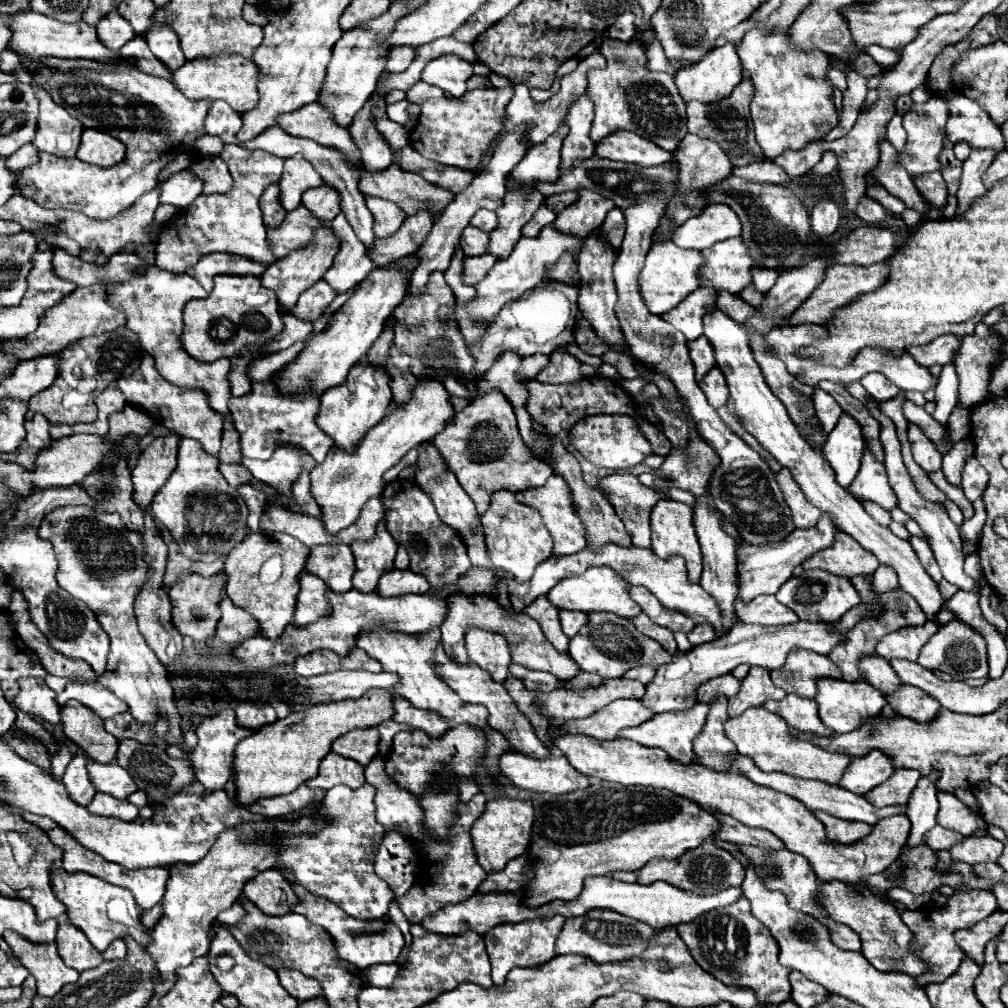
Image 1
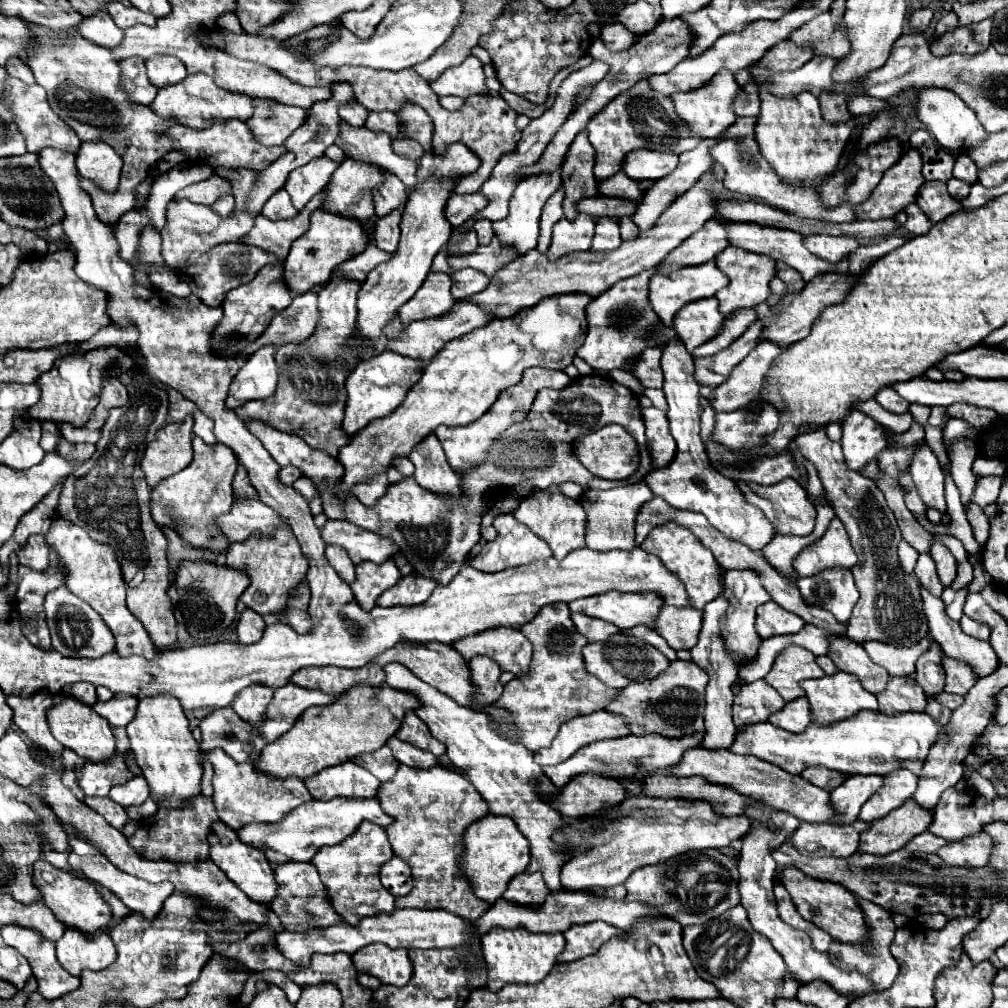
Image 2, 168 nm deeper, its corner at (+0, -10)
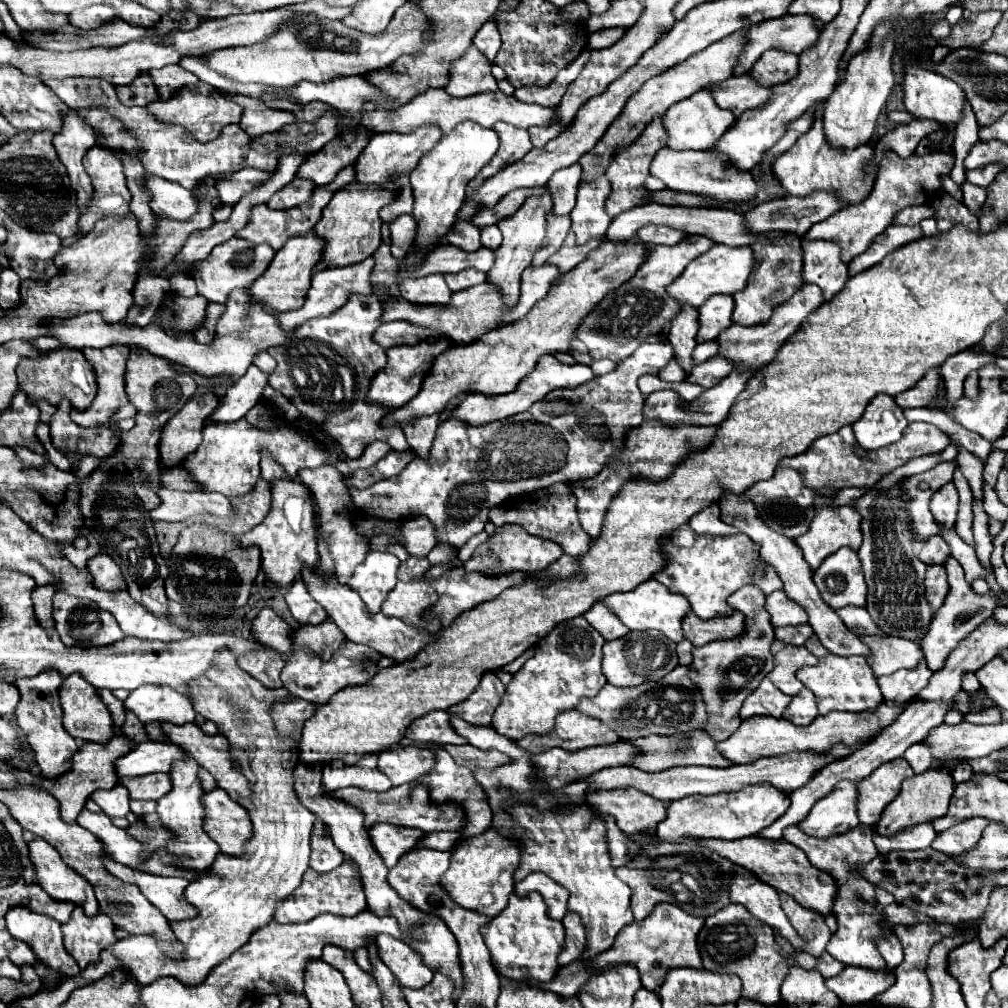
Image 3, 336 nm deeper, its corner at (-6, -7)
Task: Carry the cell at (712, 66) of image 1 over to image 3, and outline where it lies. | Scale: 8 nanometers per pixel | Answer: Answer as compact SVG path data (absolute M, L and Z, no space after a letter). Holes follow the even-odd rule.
M702 89L698 93L694 93L690 99L684 99L680 103L676 103L674 107L670 107L670 111L666 111L666 115L662 117L664 121L664 129L668 133L668 143L666 147L674 149L674 151L682 151L682 149L694 149L694 151L708 151L714 149L714 143L718 143L718 139L734 125L734 113L720 109L710 91Z

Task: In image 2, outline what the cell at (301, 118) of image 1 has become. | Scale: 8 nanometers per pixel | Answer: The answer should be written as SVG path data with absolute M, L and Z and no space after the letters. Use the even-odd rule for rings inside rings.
M256 100L256 110L246 124L260 144L282 146L284 140L296 128L300 128L304 120L306 120L304 108L286 106L286 104L268 102L268 100Z

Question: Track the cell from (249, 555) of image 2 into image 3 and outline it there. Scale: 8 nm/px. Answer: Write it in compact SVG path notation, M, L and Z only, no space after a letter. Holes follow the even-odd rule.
M300 481L270 483L272 507L260 525L240 537L242 547L258 545L262 551L262 565L268 579L276 585L290 585L300 577L302 565L318 563L318 531L314 531L314 495Z

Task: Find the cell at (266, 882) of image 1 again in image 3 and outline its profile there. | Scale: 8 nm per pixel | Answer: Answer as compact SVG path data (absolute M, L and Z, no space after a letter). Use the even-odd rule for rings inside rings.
M220 787L202 795L202 803L206 807L204 829L208 831L208 835L220 845L222 853L240 855L242 843L252 837L248 811L232 801Z

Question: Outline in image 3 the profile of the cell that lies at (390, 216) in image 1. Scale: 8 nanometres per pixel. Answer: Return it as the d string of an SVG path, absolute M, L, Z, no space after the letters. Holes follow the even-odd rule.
M411 214L400 215L394 223L390 223L392 233L392 255L402 259L407 255L416 238L417 224Z

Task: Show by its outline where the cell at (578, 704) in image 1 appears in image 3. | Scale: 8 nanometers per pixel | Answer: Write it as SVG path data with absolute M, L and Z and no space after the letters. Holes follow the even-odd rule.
M576 617L554 627L550 635L538 641L536 655L514 673L500 705L496 707L496 719L492 727L508 739L522 739L530 733L548 733L554 727L554 719L560 711L576 709L582 697L594 697L606 685L602 675L602 645L606 639L586 623L584 617Z

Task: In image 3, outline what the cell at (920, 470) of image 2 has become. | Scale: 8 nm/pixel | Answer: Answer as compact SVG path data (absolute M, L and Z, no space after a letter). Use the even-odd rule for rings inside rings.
M954 483L944 485L940 491L936 491L930 499L930 511L936 519L936 523L944 529L952 529L956 523L958 513L958 493Z

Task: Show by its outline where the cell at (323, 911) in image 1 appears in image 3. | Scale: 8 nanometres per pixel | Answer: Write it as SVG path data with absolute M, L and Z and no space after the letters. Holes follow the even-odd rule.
M378 935L376 945L380 959L404 987L422 989L434 977L434 971L424 965L422 957L418 953L414 955L414 951L400 939L394 939L392 935Z

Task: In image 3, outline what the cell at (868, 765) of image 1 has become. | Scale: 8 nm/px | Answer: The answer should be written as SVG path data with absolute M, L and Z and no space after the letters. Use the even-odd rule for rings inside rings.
M842 781L830 795L818 799L818 803L810 809L806 819L798 823L798 827L812 837L834 837L854 829L860 821L856 815L856 783Z

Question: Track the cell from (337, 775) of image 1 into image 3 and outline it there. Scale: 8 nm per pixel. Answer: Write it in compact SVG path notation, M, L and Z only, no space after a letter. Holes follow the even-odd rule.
M362 755L356 763L346 763L342 759L328 761L324 765L324 787L326 791L336 791L342 787L362 787L366 791L388 791L392 781L378 769L378 755Z

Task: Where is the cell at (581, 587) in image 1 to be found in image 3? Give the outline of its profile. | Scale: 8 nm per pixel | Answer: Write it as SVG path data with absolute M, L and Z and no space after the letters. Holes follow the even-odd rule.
M650 579L646 583L640 583L636 589L626 591L626 593L614 593L610 597L604 599L604 603L618 615L618 619L634 629L634 631L648 631L648 629L658 629L662 631L668 639L680 643L684 639L684 631L682 631L682 619L686 617L686 613L690 611L690 603L686 597L670 593L666 589L666 585L658 583L656 579Z

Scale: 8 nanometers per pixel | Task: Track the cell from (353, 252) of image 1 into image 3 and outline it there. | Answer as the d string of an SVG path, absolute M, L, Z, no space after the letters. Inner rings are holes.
M352 295L348 303L338 311L328 317L304 323L294 331L286 345L270 349L270 353L278 361L276 371L270 375L270 385L284 397L288 397L306 419L328 431L350 459L360 459L370 441L386 441L394 451L410 449L400 427L382 427L382 419L390 411L386 411L386 407L382 407L380 403L370 403L366 399L366 387L370 387L370 379L386 365L384 349L376 341L372 341L372 333L380 325L382 315L378 297ZM344 317L348 317L350 321L346 321ZM305 338L317 339L329 345L316 345L312 341L306 343ZM304 347L314 347L314 351L304 351ZM296 369L304 371L304 383L298 383L294 375ZM342 381L348 381L348 387L344 387Z

